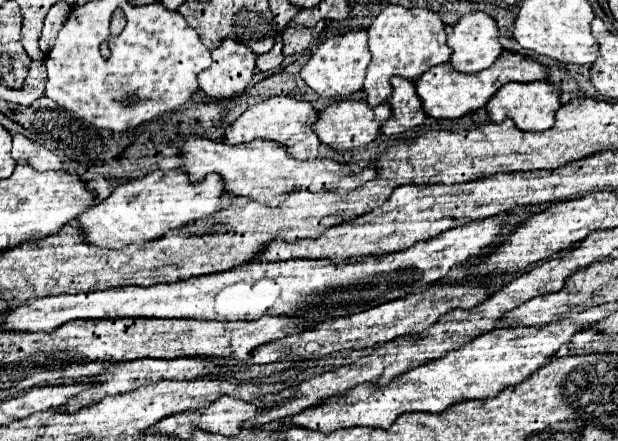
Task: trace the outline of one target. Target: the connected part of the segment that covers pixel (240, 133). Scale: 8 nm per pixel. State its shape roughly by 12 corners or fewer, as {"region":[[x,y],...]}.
{"region":[[270,97],[224,131],[236,145],[272,139],[290,157],[316,159],[318,113]]}

